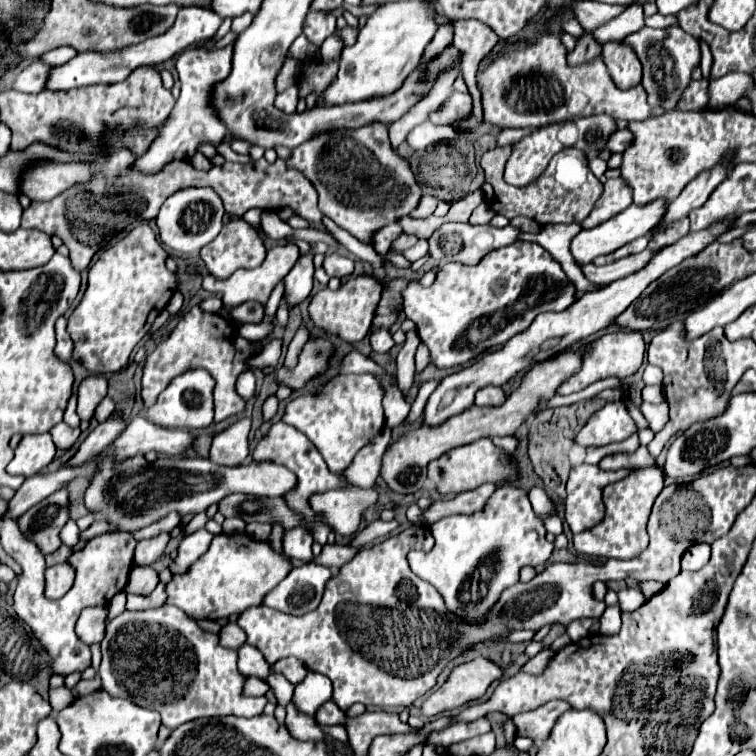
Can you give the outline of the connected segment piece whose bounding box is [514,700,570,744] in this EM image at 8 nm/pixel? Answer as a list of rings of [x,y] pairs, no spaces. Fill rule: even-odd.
[[[552,700],[536,710],[528,710],[528,712],[514,716],[514,722],[518,726],[518,734],[532,738],[536,744],[544,742],[554,726],[554,722],[558,720],[558,716],[568,708],[570,708],[568,702]]]

